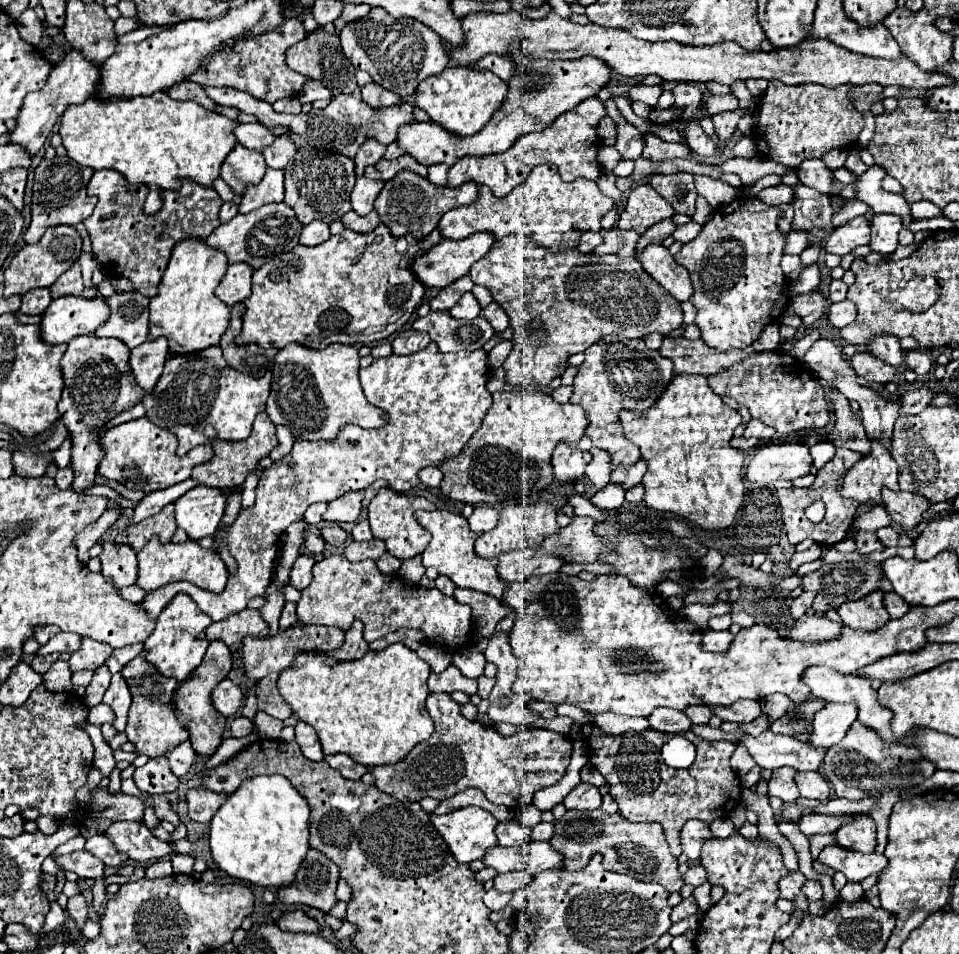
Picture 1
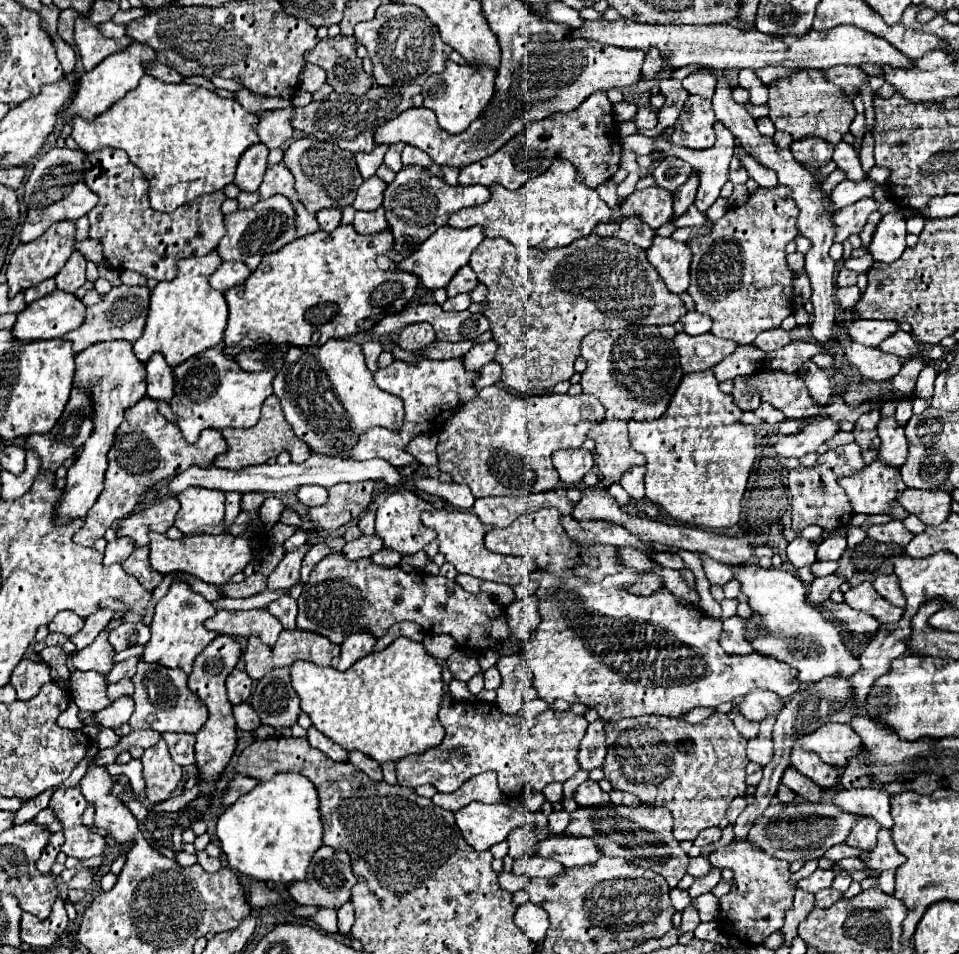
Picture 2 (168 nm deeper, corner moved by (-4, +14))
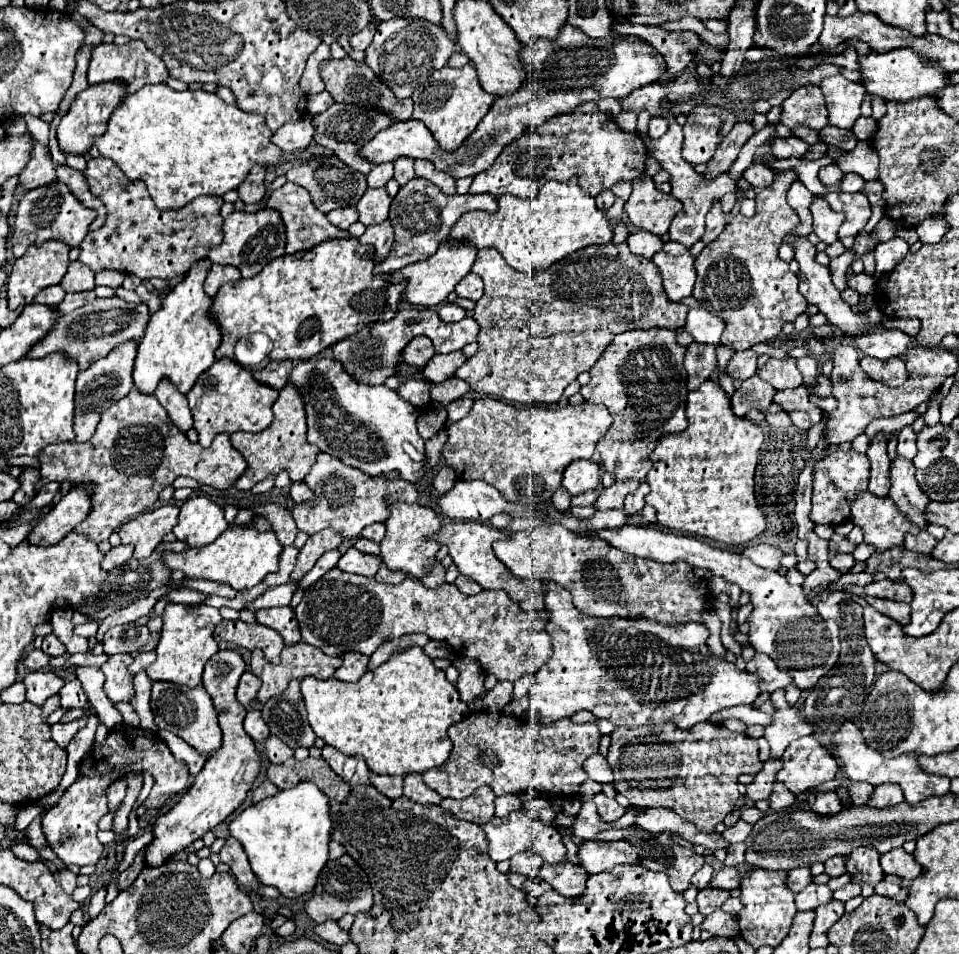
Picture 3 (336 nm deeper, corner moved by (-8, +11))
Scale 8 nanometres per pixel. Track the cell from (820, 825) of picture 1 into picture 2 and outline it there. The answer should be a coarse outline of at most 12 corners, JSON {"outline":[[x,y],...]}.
{"outline":[[840,789],[832,805],[874,817],[892,829],[890,795],[876,789]]}

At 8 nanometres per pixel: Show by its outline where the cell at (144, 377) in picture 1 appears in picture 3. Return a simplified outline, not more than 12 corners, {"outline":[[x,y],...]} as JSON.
{"outline":[[162,380],[154,392],[180,430],[194,426],[188,400]]}

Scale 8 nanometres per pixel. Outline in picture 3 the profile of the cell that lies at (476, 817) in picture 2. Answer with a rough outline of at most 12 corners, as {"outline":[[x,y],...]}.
{"outline":[[510,812],[482,826],[494,862],[534,852],[568,862],[554,826],[534,812]]}

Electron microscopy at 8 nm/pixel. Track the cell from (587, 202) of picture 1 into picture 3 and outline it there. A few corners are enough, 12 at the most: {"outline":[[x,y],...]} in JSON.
{"outline":[[574,180],[532,200],[504,194],[496,214],[466,212],[448,236],[496,248],[532,276],[612,226]]}

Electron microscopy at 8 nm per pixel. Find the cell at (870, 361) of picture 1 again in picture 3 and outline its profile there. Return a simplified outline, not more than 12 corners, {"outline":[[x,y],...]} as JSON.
{"outline":[[864,356],[860,366],[872,380],[900,386],[908,380],[902,358]]}

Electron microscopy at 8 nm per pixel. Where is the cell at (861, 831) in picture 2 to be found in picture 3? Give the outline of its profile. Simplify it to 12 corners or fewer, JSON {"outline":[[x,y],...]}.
{"outline":[[856,848],[846,860],[852,882],[876,886],[884,878],[880,854]]}

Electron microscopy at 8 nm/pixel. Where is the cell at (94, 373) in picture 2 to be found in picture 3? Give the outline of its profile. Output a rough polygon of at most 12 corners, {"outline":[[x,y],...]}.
{"outline":[[74,486],[28,534],[32,546],[58,544],[90,512]]}

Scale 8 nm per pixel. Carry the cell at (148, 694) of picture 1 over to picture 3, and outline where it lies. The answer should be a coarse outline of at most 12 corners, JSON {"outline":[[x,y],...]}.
{"outline":[[154,682],[160,730],[210,756],[222,744],[204,686]]}

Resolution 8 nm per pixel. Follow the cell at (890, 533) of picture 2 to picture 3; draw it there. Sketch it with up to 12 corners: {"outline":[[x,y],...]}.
{"outline":[[928,532],[906,536],[904,548],[930,556],[936,540]]}

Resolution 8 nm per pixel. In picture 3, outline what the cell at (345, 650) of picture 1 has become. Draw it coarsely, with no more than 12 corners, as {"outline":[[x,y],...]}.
{"outline":[[344,652],[334,678],[358,682],[366,672],[368,656]]}

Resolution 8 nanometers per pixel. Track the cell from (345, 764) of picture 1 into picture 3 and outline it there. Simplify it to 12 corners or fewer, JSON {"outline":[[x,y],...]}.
{"outline":[[370,774],[372,786],[396,800],[402,796],[402,776]]}

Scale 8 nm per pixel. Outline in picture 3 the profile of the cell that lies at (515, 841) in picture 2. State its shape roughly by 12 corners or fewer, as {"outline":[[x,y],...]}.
{"outline":[[532,852],[510,860],[510,872],[526,878],[540,874],[544,860]]}

